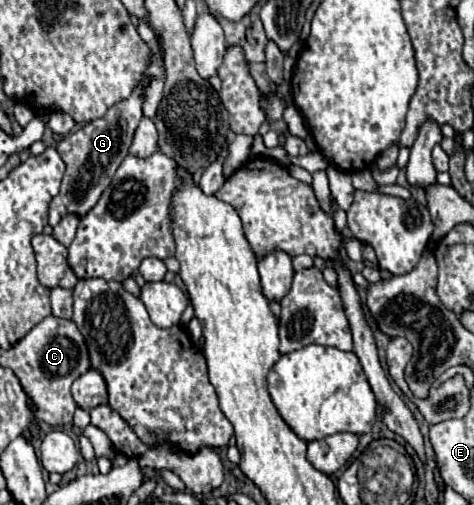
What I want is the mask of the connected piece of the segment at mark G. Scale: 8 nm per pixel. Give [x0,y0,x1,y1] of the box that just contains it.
[50,88,144,222]

